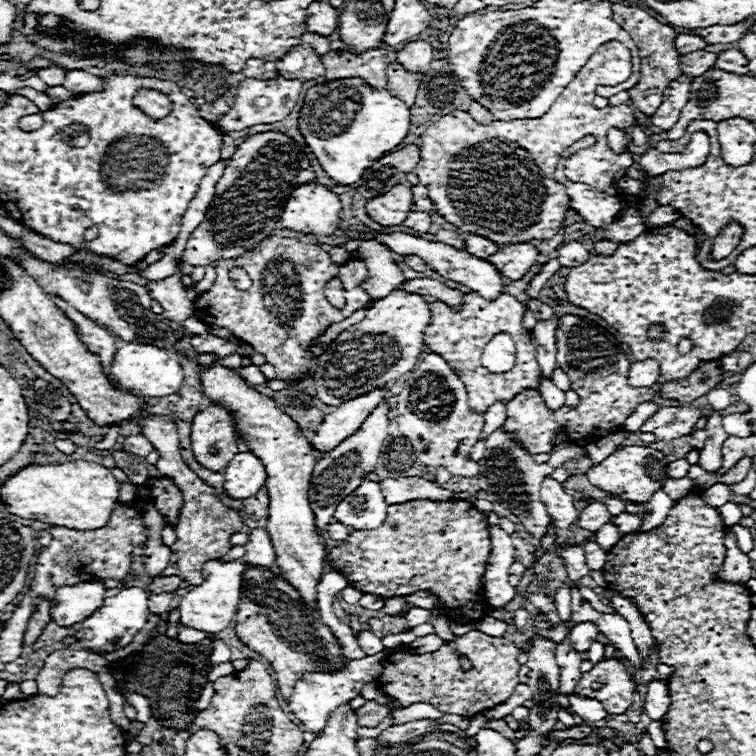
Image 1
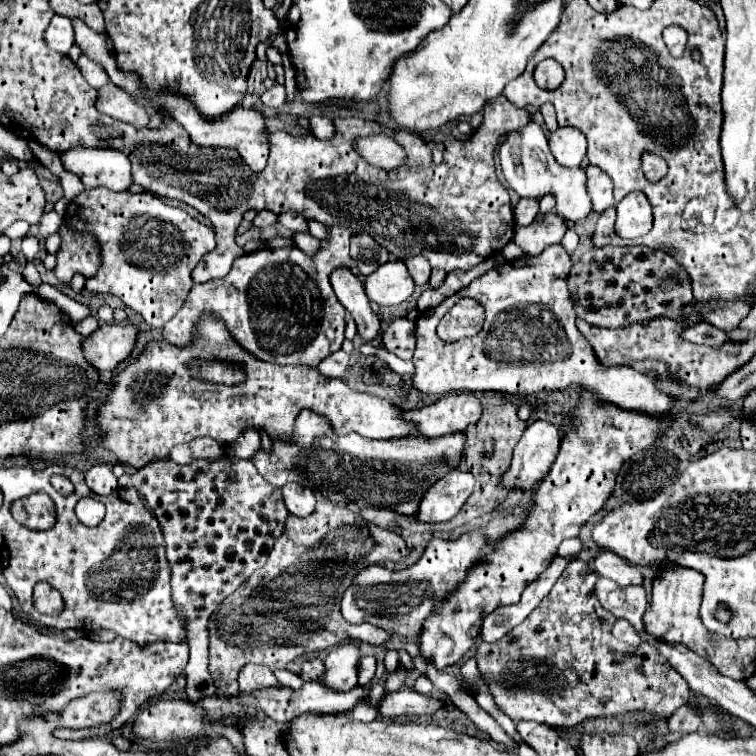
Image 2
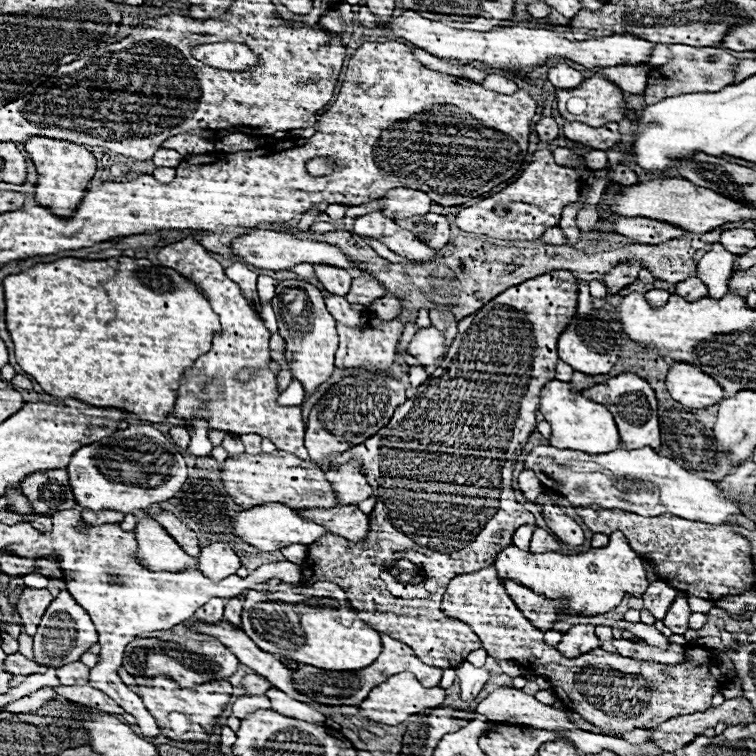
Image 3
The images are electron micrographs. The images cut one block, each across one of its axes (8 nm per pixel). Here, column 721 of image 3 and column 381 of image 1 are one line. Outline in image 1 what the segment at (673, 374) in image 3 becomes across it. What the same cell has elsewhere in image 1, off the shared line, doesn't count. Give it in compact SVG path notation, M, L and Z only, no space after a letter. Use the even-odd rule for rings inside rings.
M388 386L384 388L374 388L372 392L364 396L356 396L352 400L346 400L336 408L336 412L328 414L320 428L310 436L310 442L314 450L318 452L328 452L340 444L340 440L352 436L356 428L374 412L374 408L386 398Z

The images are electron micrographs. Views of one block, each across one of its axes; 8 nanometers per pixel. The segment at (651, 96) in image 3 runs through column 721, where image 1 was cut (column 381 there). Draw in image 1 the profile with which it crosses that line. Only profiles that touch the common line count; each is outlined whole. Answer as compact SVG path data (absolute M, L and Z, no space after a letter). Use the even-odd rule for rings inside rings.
M342 40L330 42L330 52L322 56L326 68L326 80L342 78L364 78L372 88L386 88L388 64L396 62L396 52L386 48L372 48L360 54L348 52Z

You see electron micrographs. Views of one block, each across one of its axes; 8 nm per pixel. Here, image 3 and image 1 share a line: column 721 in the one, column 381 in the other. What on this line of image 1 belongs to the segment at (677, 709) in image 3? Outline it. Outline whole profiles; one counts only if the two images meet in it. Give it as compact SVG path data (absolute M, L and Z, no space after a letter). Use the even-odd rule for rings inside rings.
M472 630L456 640L442 644L436 652L414 654L404 648L390 652L390 656L386 654L384 670L376 682L380 690L398 700L404 708L416 702L426 702L444 714L468 716L468 712L482 712L510 698L518 684L518 654L520 648L508 638L488 636L480 630ZM460 654L464 654L472 664L470 670L462 670Z

